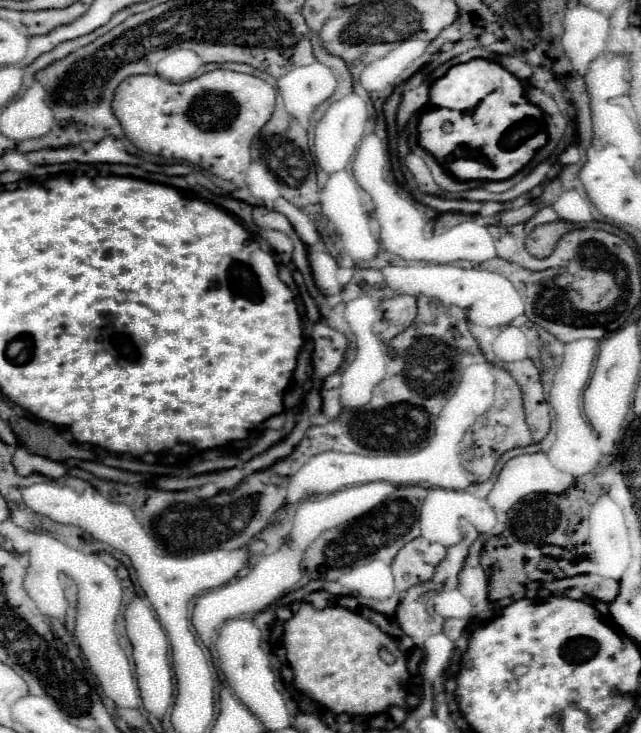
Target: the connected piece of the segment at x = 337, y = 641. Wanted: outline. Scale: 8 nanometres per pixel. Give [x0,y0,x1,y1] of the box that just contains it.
[282,602,406,714]

